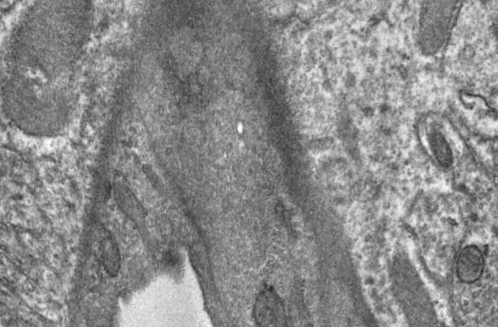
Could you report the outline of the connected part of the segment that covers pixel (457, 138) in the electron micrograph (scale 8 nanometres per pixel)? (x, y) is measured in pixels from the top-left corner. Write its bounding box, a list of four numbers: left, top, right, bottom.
[417,113,472,173]

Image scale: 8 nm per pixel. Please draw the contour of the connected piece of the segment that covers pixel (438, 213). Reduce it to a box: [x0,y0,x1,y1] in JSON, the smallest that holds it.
[406,194,468,284]

